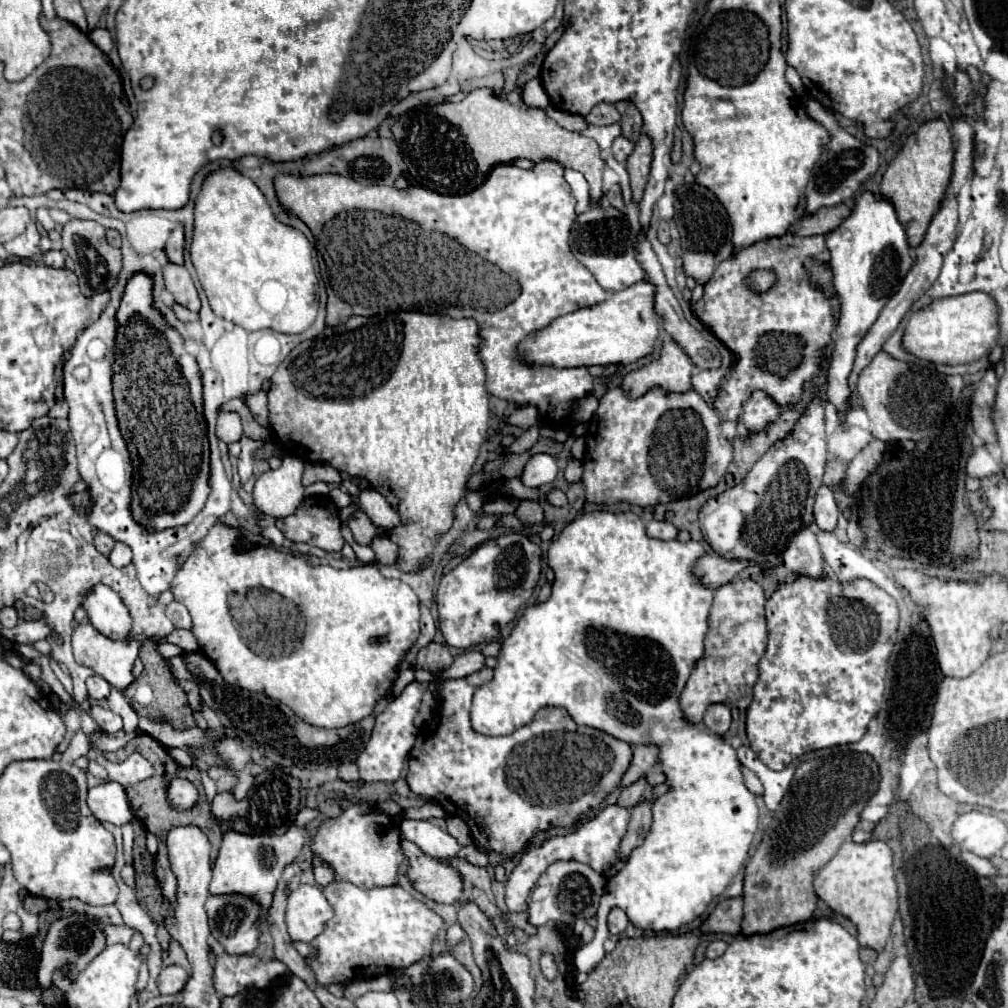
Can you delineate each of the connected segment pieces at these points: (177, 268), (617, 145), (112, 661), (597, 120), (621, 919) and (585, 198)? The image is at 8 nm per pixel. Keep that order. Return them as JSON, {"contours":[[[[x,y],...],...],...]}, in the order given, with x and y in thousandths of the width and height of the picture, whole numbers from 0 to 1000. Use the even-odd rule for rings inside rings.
{"contours":[[[[166,261],[162,265],[162,277],[164,277],[164,287],[172,291],[174,299],[189,309],[197,309],[199,301],[195,295],[195,287],[189,279],[188,269],[182,263],[174,263],[174,261]]],[[[612,136],[610,140],[608,140],[608,154],[610,154],[610,158],[614,160],[614,162],[620,162],[622,160],[622,156],[626,154],[626,150],[630,148],[630,144],[626,142],[626,140],[622,140],[620,136]]],[[[80,618],[72,624],[72,650],[74,650],[74,656],[78,660],[84,660],[84,662],[92,664],[98,672],[106,674],[114,684],[120,684],[120,686],[134,674],[132,668],[130,668],[130,662],[132,662],[132,656],[136,654],[138,642],[140,642],[140,638],[136,634],[120,636],[120,638],[110,636],[108,632],[98,628],[90,618]]],[[[594,102],[580,118],[582,118],[582,122],[588,122],[588,124],[608,124],[608,122],[616,120],[616,114],[610,108],[610,104]]],[[[608,902],[608,904],[604,906],[602,916],[604,916],[606,928],[614,928],[614,926],[618,926],[620,920],[624,918],[624,912],[622,912],[622,908],[620,908],[616,902]]],[[[562,168],[560,177],[564,182],[564,186],[566,186],[568,195],[572,197],[570,207],[582,207],[582,203],[584,203],[584,184],[582,184],[580,176],[574,170]]]]}

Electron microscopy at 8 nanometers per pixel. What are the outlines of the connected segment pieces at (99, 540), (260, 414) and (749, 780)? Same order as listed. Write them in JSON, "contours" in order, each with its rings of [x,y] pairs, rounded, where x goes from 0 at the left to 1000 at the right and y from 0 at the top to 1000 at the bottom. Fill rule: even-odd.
{"contours":[[[[98,527],[98,529],[94,531],[94,543],[96,543],[102,551],[108,551],[108,547],[112,545],[112,541],[114,541],[114,535],[112,535],[110,531],[106,531],[106,529],[102,529],[102,527]]],[[[257,386],[255,390],[249,390],[243,394],[243,400],[245,404],[249,406],[251,414],[255,420],[259,420],[261,424],[267,424],[265,422],[265,390],[261,386]]],[[[739,767],[739,779],[747,789],[757,789],[757,779],[753,775],[753,771],[749,771],[749,767]]]]}

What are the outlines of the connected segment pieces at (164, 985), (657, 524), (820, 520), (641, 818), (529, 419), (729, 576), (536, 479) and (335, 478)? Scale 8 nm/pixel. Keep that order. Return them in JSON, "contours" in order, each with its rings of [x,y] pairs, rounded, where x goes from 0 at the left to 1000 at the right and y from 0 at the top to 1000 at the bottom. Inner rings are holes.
{"contours":[[[[166,957],[156,969],[156,981],[160,987],[172,987],[182,981],[188,965],[178,957]]],[[[648,515],[648,517],[644,517],[644,519],[642,519],[642,529],[644,529],[646,533],[654,533],[654,535],[664,537],[664,535],[670,535],[670,533],[672,533],[674,525],[672,525],[668,519]]],[[[814,483],[813,489],[809,491],[807,513],[809,513],[809,519],[811,519],[811,523],[814,527],[826,527],[828,525],[830,513],[832,513],[832,505],[828,501],[824,483]]],[[[640,795],[640,797],[634,797],[626,803],[624,820],[622,820],[622,826],[620,826],[616,840],[614,840],[616,854],[624,852],[626,844],[638,836],[638,832],[644,826],[644,820],[646,820],[646,795]]],[[[519,404],[519,406],[511,406],[505,414],[503,414],[503,420],[505,422],[511,422],[511,424],[527,424],[527,422],[533,422],[533,406],[531,404]]],[[[703,549],[693,555],[693,561],[689,561],[689,570],[697,576],[697,580],[713,582],[727,576],[731,568],[743,561],[747,559],[737,555],[719,555],[719,553],[713,553],[711,549]]],[[[537,449],[537,451],[529,451],[523,457],[523,461],[521,461],[519,469],[517,469],[517,479],[521,483],[533,485],[537,481],[547,479],[551,475],[551,471],[553,471],[553,459],[551,459],[551,455],[547,451]]],[[[307,459],[303,463],[303,469],[301,469],[301,481],[307,483],[314,477],[322,477],[322,479],[338,479],[338,471],[334,465],[330,465],[328,461],[318,461],[318,459]]]]}

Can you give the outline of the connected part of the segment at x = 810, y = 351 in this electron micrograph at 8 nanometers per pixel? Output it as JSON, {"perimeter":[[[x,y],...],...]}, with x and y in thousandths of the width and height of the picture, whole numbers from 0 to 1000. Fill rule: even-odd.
{"perimeter":[[[783,231],[757,237],[715,259],[707,275],[699,281],[699,291],[688,303],[688,309],[729,352],[729,366],[709,396],[709,406],[717,416],[731,418],[737,396],[749,386],[761,388],[773,402],[787,402],[795,394],[799,376],[813,372],[814,348],[824,340],[828,326],[826,301],[803,281],[797,259],[801,255],[820,259],[818,237],[820,233],[791,235]],[[751,267],[769,271],[771,279],[763,289],[751,291],[739,281]]]}

